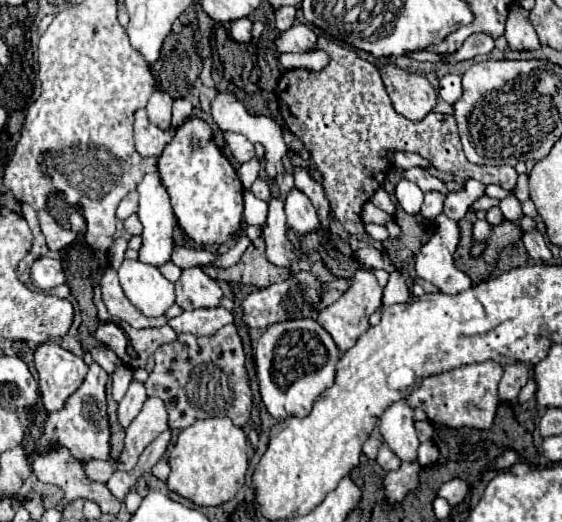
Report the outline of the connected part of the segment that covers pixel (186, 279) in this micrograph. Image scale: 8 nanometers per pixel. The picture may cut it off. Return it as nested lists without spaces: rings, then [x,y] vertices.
[[[200,266],[184,268],[176,280],[176,304],[182,310],[212,308],[222,300],[220,286],[200,270]]]

